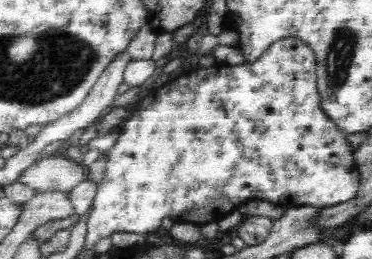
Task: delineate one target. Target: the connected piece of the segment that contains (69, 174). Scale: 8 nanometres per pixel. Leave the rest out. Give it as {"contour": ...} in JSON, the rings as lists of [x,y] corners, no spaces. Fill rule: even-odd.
{"contour":[[[65,156],[39,159],[26,168],[19,178],[35,191],[57,191],[59,194],[71,192],[83,180],[87,180],[86,166]]]}

